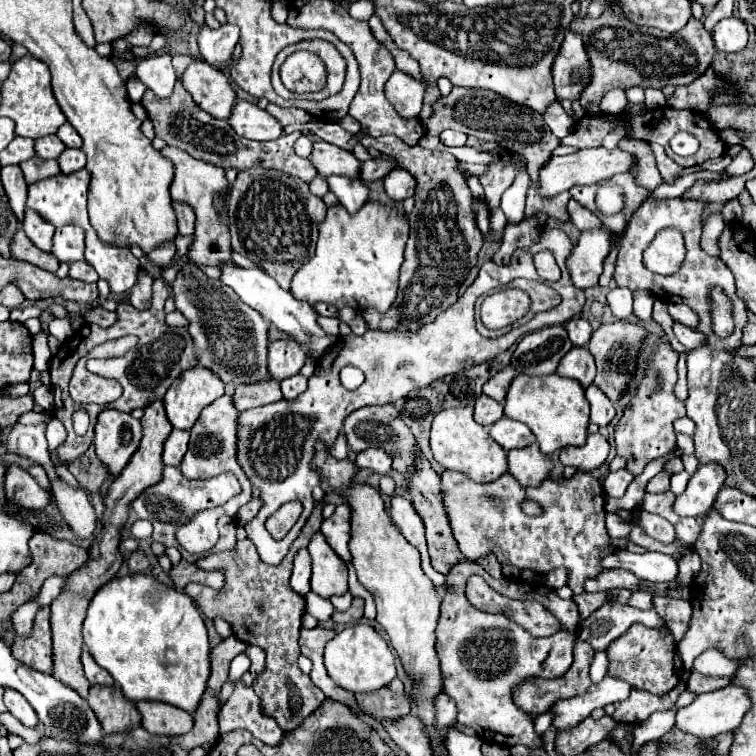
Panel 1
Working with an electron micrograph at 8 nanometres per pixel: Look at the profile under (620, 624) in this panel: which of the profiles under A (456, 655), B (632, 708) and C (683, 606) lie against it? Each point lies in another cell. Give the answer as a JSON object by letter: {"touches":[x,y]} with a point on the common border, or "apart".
{"A":{"touches":[576,629]},"B":"apart","C":{"touches":[659,616]}}

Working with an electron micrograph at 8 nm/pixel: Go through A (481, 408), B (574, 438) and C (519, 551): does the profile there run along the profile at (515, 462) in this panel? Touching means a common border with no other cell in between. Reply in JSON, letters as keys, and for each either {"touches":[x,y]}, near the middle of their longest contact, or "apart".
{"A":"apart","B":{"touches":[541,450]},"C":{"touches":[523,484]}}

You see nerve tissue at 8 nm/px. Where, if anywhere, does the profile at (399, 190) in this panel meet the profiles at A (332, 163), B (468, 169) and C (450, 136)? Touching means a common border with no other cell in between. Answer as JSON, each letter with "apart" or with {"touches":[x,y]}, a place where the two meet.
{"A":"apart","B":"apart","C":"apart"}

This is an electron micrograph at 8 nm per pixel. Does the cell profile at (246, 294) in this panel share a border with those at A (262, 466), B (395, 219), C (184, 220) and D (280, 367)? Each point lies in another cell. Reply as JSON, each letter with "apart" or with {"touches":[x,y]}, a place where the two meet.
{"A":{"touches":[327,349]},"B":{"touches":[299,299]},"C":"apart","D":{"touches":[297,343]}}

